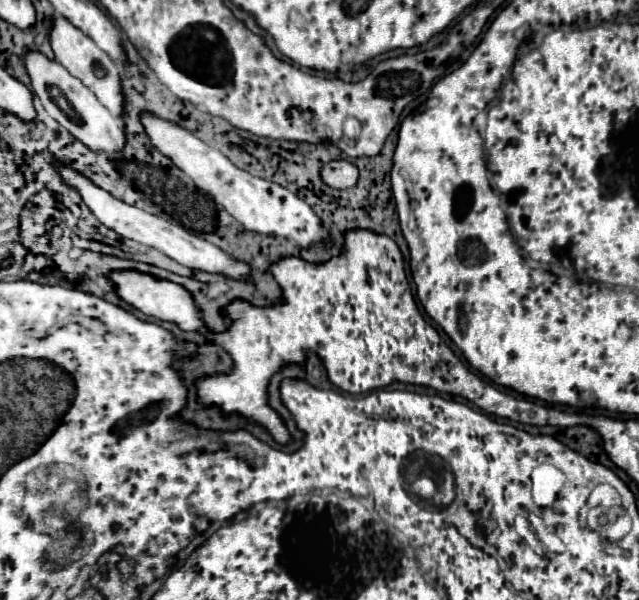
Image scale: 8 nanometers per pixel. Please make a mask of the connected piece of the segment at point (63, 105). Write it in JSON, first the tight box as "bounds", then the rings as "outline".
{"bounds":[25,52,127,154],"outline":[[[27,52],[25,66],[31,76],[35,96],[41,100],[47,114],[53,120],[57,120],[63,128],[67,128],[71,136],[79,138],[79,142],[83,142],[95,154],[99,152],[115,154],[115,150],[123,150],[123,142],[127,142],[127,136],[121,118],[111,116],[109,110],[99,104],[95,94],[87,86],[83,86],[81,80],[71,76],[59,62],[49,60],[41,52]]]}

